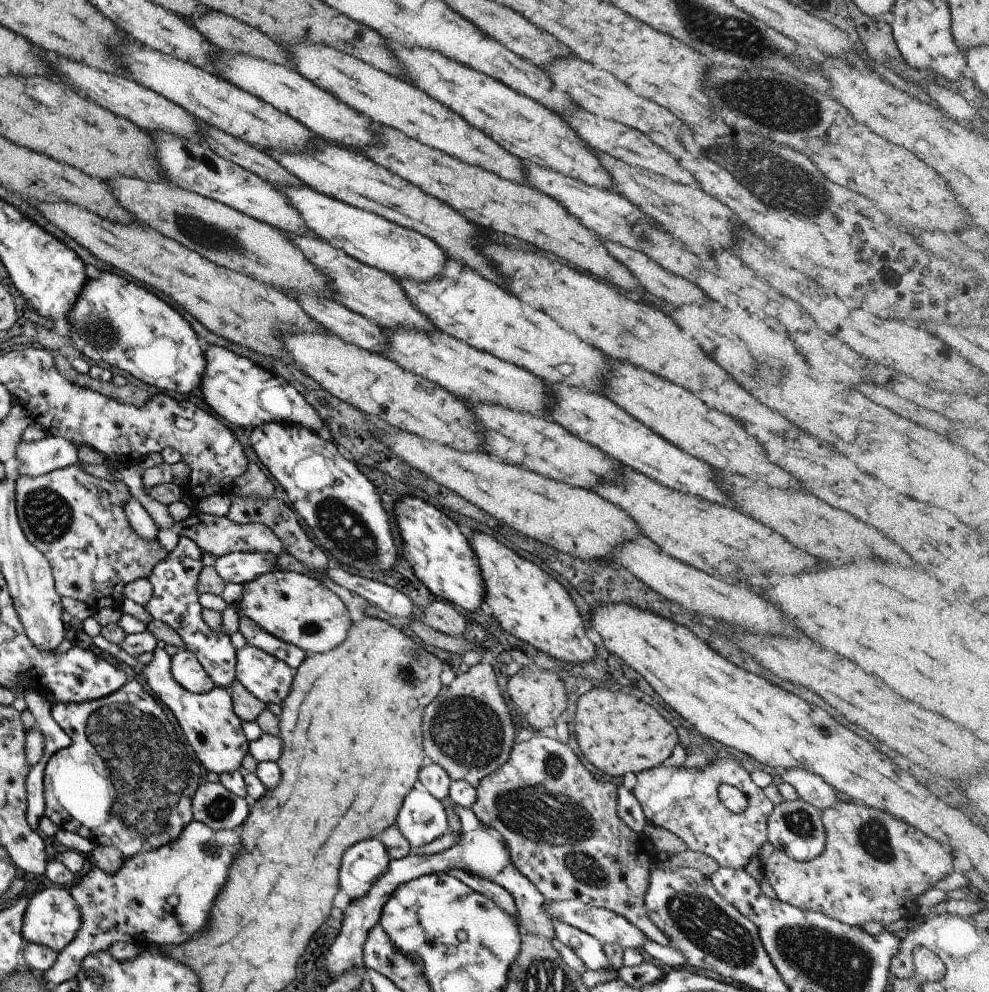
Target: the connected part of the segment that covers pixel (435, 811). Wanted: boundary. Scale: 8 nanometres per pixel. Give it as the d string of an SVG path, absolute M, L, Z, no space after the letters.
M413 786L403 798L394 824L411 849L421 848L449 831L441 801L419 786Z

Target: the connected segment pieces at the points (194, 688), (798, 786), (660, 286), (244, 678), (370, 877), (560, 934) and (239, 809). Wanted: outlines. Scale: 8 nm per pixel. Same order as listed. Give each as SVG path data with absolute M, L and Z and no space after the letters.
M187 650L170 656L170 673L181 688L193 694L203 694L214 686L193 653Z
M787 768L781 776L784 783L789 784L799 799L814 806L819 811L823 808L831 808L840 798L834 788L831 788L818 775L805 772L801 768Z
M602 240L601 244L609 252L609 256L613 256L619 264L631 272L631 276L639 282L639 286L647 294L653 294L655 298L661 298L673 306L687 306L687 304L705 300L703 292L697 286L689 284L687 280L671 272L665 272L645 254L613 244L609 240Z
M243 645L234 650L235 678L243 688L264 702L280 705L288 695L294 670L260 648Z
M379 838L363 840L353 844L343 858L339 868L339 886L345 890L350 901L359 900L369 892L369 888L383 875L389 864L389 856Z
M549 914L546 917L549 918L549 922L553 926L555 939L571 949L585 964L586 969L597 970L597 972L603 968L605 970L611 969L605 954L603 954L602 944L598 940L577 930L577 928L573 928L573 926L569 926L569 924L565 924L565 922L561 922L561 920L551 918Z
M206 781L197 787L191 799L192 820L205 824L213 830L233 830L239 828L248 815L245 799L225 790L219 783Z

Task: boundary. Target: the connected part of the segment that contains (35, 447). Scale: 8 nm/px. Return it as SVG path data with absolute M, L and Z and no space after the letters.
M46 434L35 442L19 439L14 457L19 475L41 476L77 462L76 447L64 438Z

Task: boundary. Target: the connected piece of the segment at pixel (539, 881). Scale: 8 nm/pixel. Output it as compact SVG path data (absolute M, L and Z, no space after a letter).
M541 733L527 741L515 743L511 747L507 760L499 768L496 768L495 771L490 772L478 782L476 799L470 806L471 812L479 819L479 822L501 834L504 845L509 850L511 864L543 895L545 901L557 902L577 899L582 903L613 911L615 914L621 915L625 920L628 920L635 928L641 930L647 936L647 939L651 939L661 946L670 946L667 937L647 918L644 909L644 896L654 859L651 859L643 852L638 832L629 830L619 820L615 808L617 808L616 786L605 780L595 780L591 772L581 764L579 758L577 758L567 744L557 741L556 738L546 737Z

